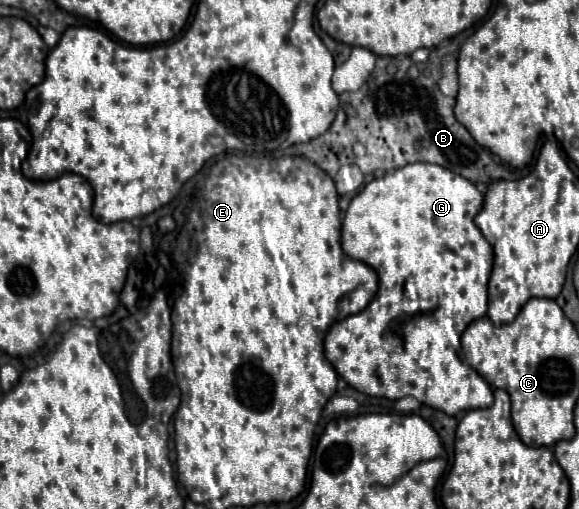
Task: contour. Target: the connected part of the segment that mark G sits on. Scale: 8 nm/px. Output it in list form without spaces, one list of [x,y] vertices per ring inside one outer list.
[[[432,163],[404,165],[370,181],[350,201],[341,227],[342,249],[378,273],[380,289],[364,311],[334,323],[324,339],[326,359],[348,385],[366,395],[392,401],[414,397],[446,415],[490,407],[494,401],[490,385],[472,367],[466,367],[460,355],[460,335],[472,321],[484,317],[488,311],[486,287],[494,255],[490,243],[482,239],[474,223],[474,217],[482,211],[482,203],[484,197],[472,181]]]

